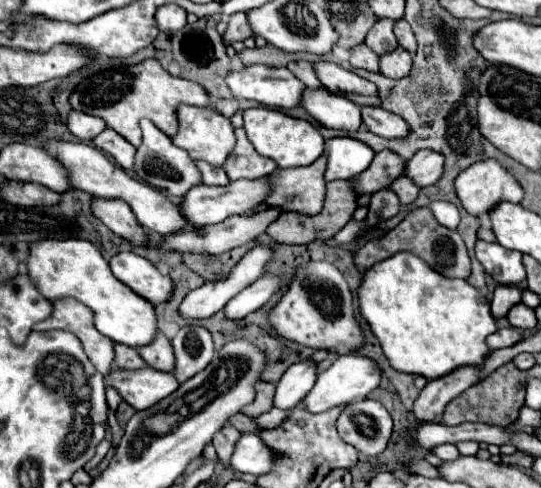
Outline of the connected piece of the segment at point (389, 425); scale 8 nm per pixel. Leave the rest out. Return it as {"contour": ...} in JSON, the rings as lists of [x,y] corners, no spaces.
{"contour":[[[357,400],[343,408],[337,420],[339,436],[365,456],[379,456],[393,434],[393,420],[377,400]]]}

